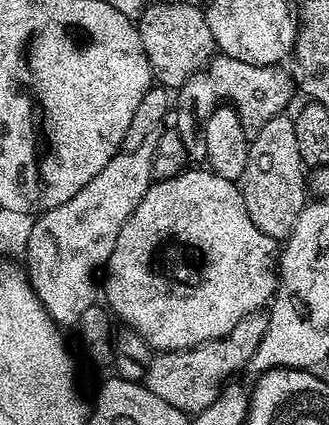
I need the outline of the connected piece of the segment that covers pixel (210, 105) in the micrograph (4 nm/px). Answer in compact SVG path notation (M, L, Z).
M216 55L208 61L204 68L199 69L186 83L182 83L174 97L174 127L178 135L182 135L182 143L186 146L189 158L200 163L205 160L202 126L208 116L219 105L231 105L238 115L248 138L256 136L266 123L283 114L284 109L292 101L294 82L287 68L277 65L255 66L239 59Z

